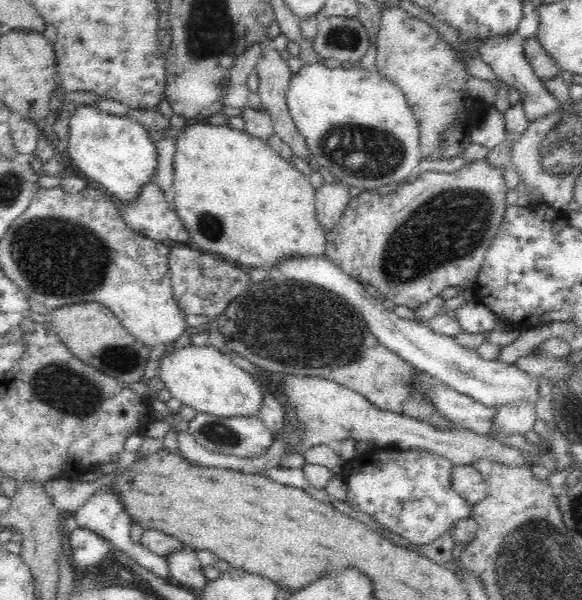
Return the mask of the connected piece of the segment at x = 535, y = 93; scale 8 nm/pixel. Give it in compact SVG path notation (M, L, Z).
M512 32L508 36L494 36L494 38L488 38L484 44L480 44L478 51L480 51L480 59L492 68L496 78L518 90L527 119L529 122L534 122L538 118L546 118L548 114L558 112L561 102L550 94L550 91L544 87L542 79L534 73L534 69L524 55L522 40L523 38L517 32Z

